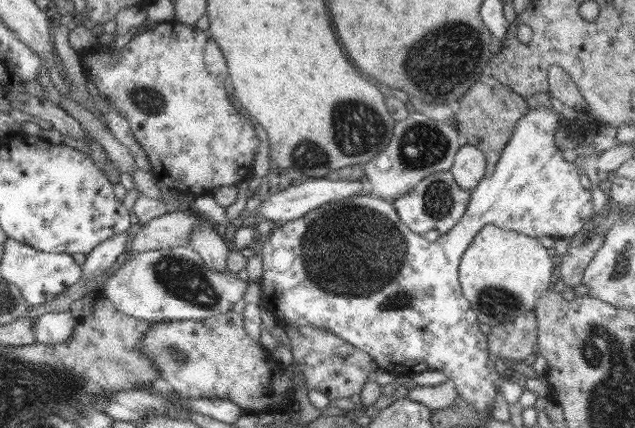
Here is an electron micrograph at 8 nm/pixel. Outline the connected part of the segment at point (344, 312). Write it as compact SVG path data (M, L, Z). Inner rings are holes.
M535 108L529 110L525 116L519 118L517 126L505 145L499 160L495 166L485 173L479 185L471 189L471 199L468 202L466 211L463 213L461 220L445 234L441 234L434 242L429 242L424 235L418 235L411 232L403 221L399 218L395 207L389 202L385 202L383 198L377 197L366 192L361 195L355 195L349 199L341 201L326 202L323 206L319 206L304 214L301 218L295 220L288 220L286 223L277 224L271 233L264 238L263 249L261 250L263 274L259 281L262 288L261 304L265 306L271 314L277 318L277 322L290 326L291 328L299 328L299 326L311 326L311 328L319 328L325 332L331 332L337 337L341 337L345 342L360 348L366 352L378 364L379 370L384 370L395 377L405 376L411 377L414 374L428 371L429 369L437 369L444 372L449 379L454 382L459 397L466 400L476 411L491 411L494 408L495 402L495 388L501 385L504 381L499 373L495 370L495 365L489 360L488 338L481 332L479 326L479 319L476 317L473 309L470 308L470 302L464 297L462 288L459 282L458 268L462 254L467 250L469 243L473 237L481 230L485 224L494 224L499 228L509 229L510 231L517 231L527 236L537 238L541 235L547 235L559 238L572 238L579 232L583 225L585 225L592 212L593 200L592 192L585 191L585 188L580 184L580 173L578 166L575 163L565 161L562 155L560 146L556 143L557 130L561 129L560 116L554 112L553 109Z

